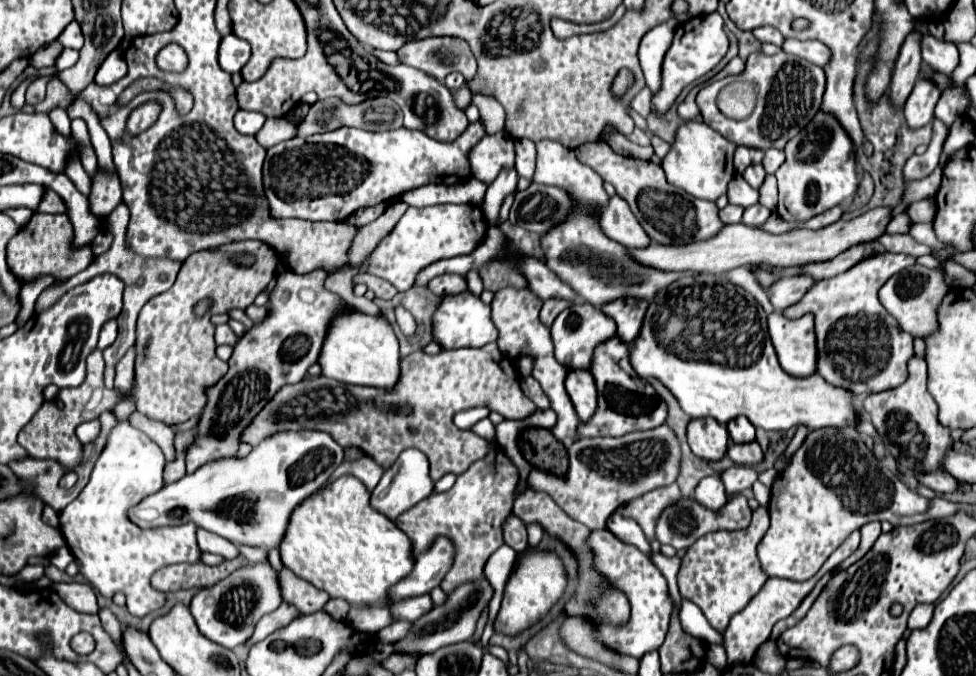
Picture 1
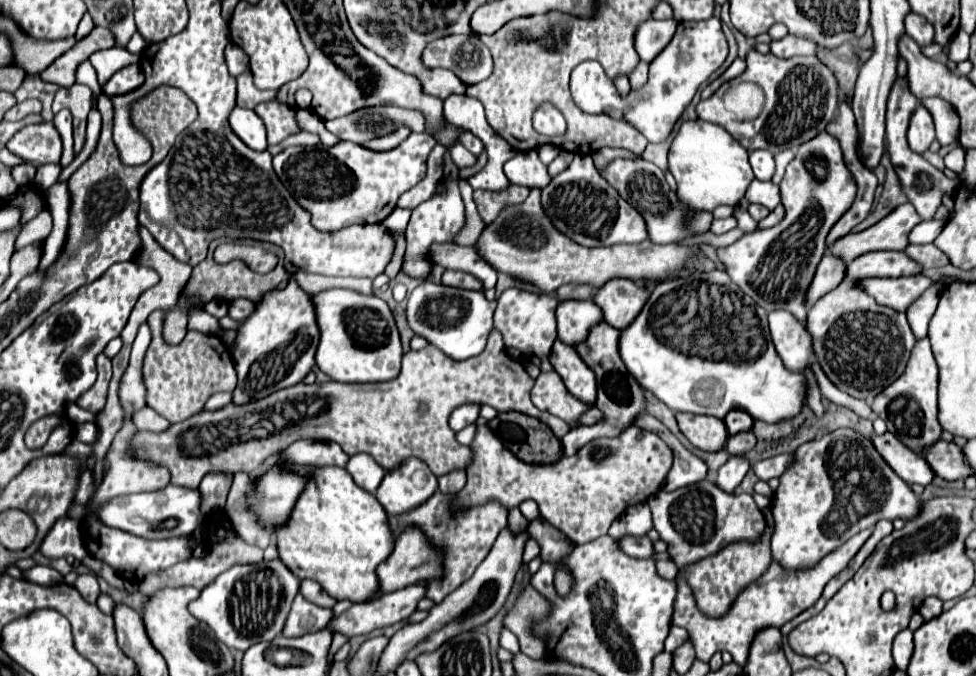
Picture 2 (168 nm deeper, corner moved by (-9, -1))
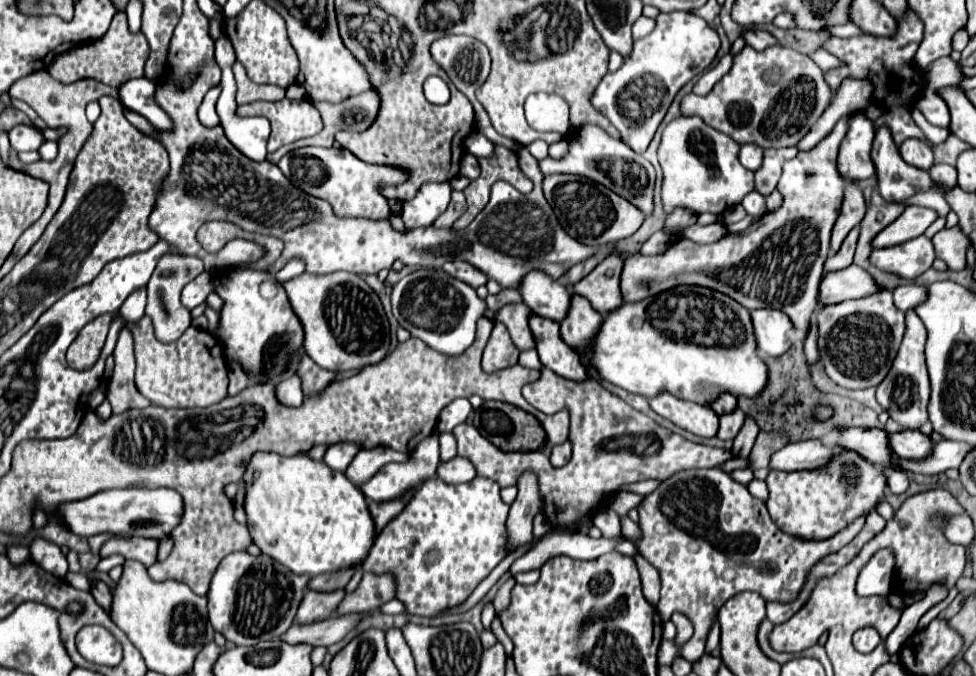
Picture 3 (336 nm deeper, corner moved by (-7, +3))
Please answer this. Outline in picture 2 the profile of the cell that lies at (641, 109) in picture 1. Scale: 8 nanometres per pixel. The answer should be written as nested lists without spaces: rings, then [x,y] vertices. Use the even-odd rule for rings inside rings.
[[[641,61],[639,67],[629,75],[631,87],[643,87],[643,83],[647,83],[647,65]]]

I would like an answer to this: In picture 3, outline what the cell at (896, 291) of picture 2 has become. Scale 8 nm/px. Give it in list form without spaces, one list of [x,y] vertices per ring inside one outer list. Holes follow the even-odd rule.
[[[849,265],[847,269],[831,271],[823,275],[821,287],[819,287],[819,303],[833,305],[833,303],[841,303],[847,299],[867,297],[877,291],[879,287],[875,285],[875,281],[865,269],[857,265]]]

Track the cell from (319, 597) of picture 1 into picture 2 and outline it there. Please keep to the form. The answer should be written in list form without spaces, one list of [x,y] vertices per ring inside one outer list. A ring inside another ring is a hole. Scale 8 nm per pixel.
[[[309,579],[301,581],[299,593],[301,593],[307,601],[311,601],[311,603],[315,603],[315,605],[319,605],[319,607],[325,607],[325,609],[331,609],[331,607],[337,603],[333,597],[329,597],[329,595],[319,587],[319,583],[309,581]]]

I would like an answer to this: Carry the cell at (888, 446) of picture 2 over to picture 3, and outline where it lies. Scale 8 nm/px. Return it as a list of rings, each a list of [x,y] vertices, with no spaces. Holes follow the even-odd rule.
[[[839,427],[837,445],[845,451],[857,451],[869,463],[885,467],[891,471],[891,449],[887,447],[889,433],[883,429],[865,429],[865,427]]]

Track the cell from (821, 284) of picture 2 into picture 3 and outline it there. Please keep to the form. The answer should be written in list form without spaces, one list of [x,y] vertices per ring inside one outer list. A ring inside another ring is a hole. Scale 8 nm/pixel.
[[[859,225],[853,227],[847,235],[847,239],[843,241],[839,253],[831,255],[825,263],[825,271],[839,271],[839,269],[845,269],[853,263],[853,255],[855,255],[855,247],[857,247],[857,239],[859,239]]]

